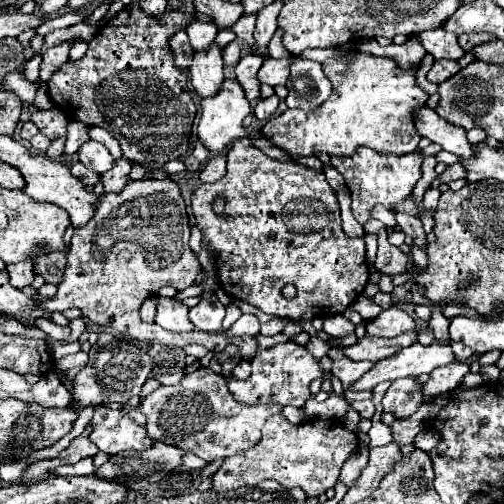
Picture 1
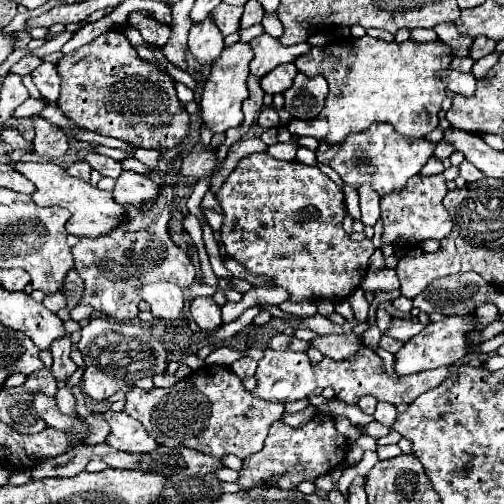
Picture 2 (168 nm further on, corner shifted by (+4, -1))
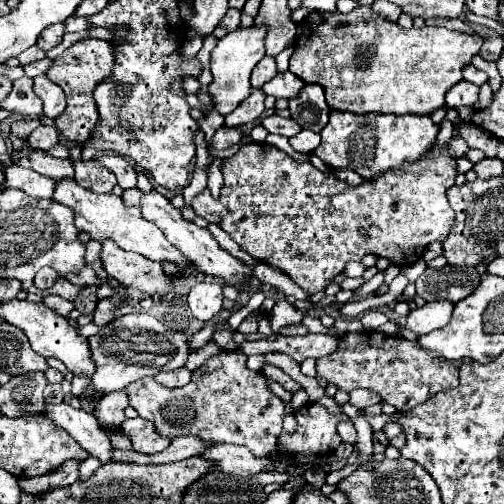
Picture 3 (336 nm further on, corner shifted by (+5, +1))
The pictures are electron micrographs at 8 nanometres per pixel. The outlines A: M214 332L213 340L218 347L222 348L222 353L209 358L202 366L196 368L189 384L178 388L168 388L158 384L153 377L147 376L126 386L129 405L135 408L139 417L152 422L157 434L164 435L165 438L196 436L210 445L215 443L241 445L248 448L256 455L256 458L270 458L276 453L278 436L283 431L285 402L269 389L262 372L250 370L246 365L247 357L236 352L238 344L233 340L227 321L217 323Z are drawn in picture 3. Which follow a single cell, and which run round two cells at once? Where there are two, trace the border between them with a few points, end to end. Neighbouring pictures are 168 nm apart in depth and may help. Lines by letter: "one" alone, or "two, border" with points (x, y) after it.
A: one

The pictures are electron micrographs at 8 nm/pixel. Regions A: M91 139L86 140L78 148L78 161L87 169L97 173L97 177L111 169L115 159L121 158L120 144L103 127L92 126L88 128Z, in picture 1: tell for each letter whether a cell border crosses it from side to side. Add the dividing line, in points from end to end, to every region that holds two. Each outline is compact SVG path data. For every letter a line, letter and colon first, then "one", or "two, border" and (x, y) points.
A: two, border (91, 137), (93, 140), (100, 142), (114, 160)

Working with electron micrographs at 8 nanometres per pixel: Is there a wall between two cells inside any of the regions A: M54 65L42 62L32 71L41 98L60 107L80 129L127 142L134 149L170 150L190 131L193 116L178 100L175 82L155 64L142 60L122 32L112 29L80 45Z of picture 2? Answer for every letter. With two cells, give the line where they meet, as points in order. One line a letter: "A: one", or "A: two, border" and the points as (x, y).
A: two, border (56, 66), (55, 68), (60, 79), (60, 91), (55, 105)

